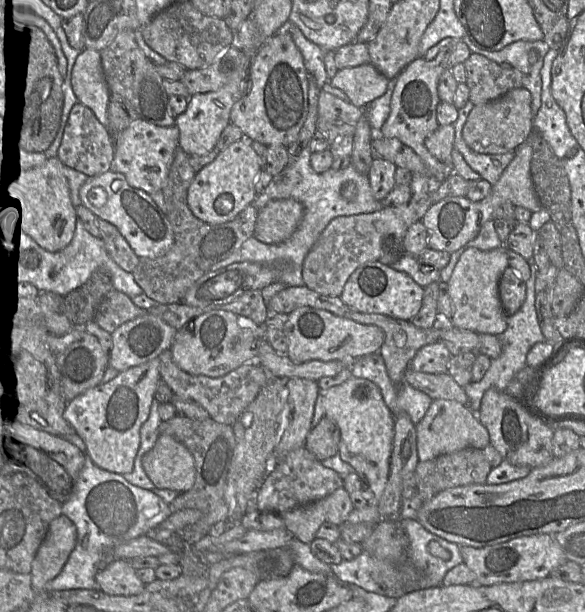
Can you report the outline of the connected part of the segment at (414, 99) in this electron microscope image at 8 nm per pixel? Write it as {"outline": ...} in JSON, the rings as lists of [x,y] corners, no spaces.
{"outline":[[[455,44],[443,47],[433,60],[428,61],[424,57],[418,57],[404,68],[394,79],[390,113],[378,132],[380,136],[396,138],[410,147],[422,159],[431,176],[439,182],[446,180],[452,173],[460,175],[467,181],[481,179],[457,149],[454,148],[451,152],[451,169],[447,164],[437,160],[424,144],[425,138],[439,127],[436,114],[441,101],[438,95],[438,83],[442,73],[451,67],[449,59],[454,49]]]}

